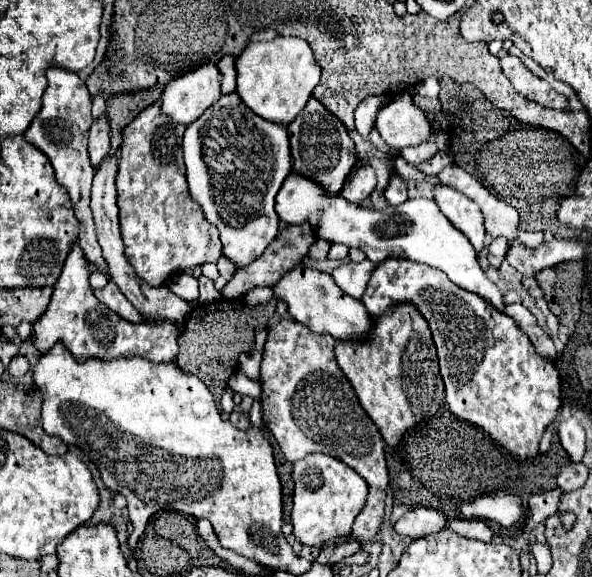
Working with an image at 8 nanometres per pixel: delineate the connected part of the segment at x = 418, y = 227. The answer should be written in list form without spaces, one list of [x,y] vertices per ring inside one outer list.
[[[291,173],[281,191],[277,193],[275,211],[287,225],[299,225],[309,221],[317,237],[329,243],[343,243],[347,247],[363,249],[367,259],[379,265],[385,259],[407,259],[445,271],[445,275],[465,291],[477,293],[481,299],[491,303],[497,311],[505,309],[501,289],[483,273],[477,253],[469,239],[441,213],[433,199],[407,199],[401,205],[387,207],[383,211],[363,209],[351,205],[341,195],[329,197],[319,185]]]

